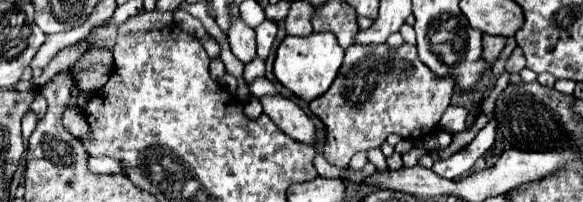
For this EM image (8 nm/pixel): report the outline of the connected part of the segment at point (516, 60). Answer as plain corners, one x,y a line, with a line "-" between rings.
517,47
517,49
511,53
511,57
509,57
509,61
507,61
505,69
507,69
509,73
519,73
523,67
525,67
525,57
523,57
521,49

